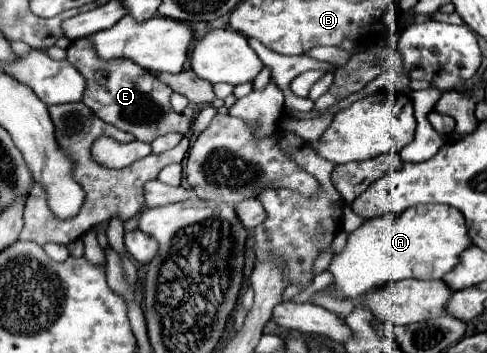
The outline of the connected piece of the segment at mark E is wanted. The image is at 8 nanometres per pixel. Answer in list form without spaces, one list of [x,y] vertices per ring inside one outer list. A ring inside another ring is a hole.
[[[87,37],[77,39],[67,47],[67,61],[89,81],[83,103],[105,123],[133,133],[143,143],[151,143],[153,139],[167,133],[189,133],[191,119],[187,115],[177,115],[171,109],[169,97],[173,91],[137,63],[129,59],[99,59],[93,43]]]

